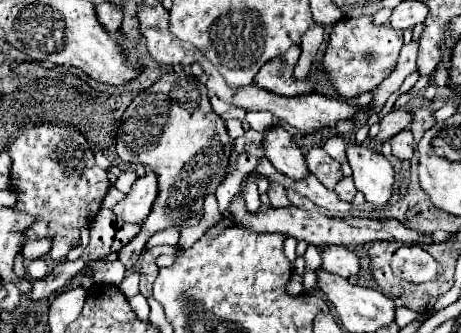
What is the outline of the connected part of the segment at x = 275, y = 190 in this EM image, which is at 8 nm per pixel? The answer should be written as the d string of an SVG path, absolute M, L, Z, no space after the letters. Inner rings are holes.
M271 183L267 189L267 195L269 195L269 201L273 207L289 207L291 205L291 201L287 199L285 187L279 183Z

